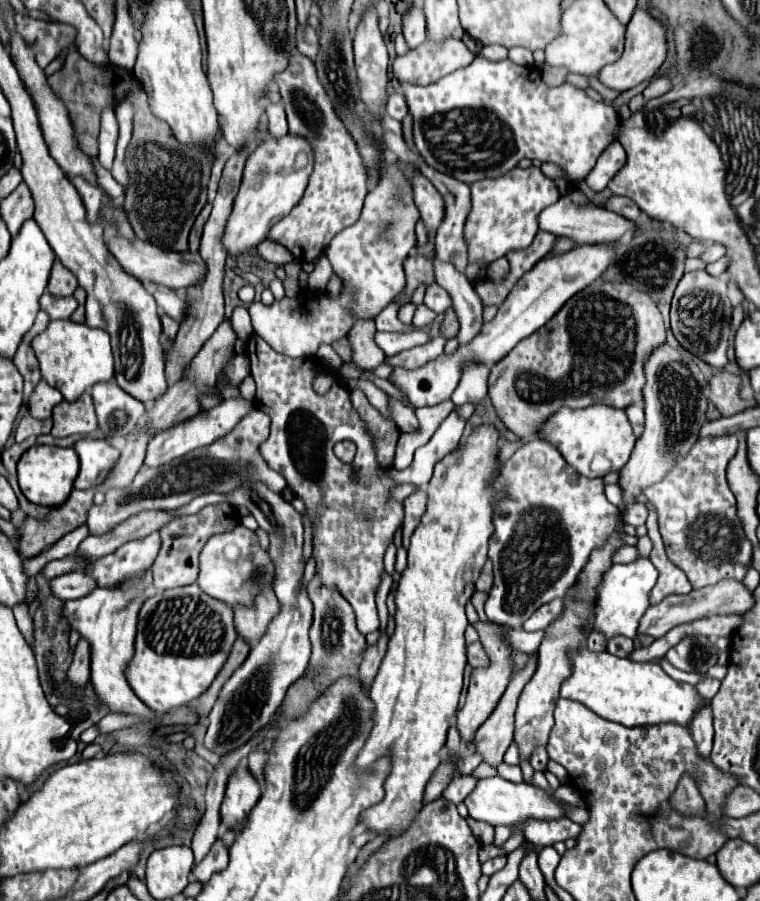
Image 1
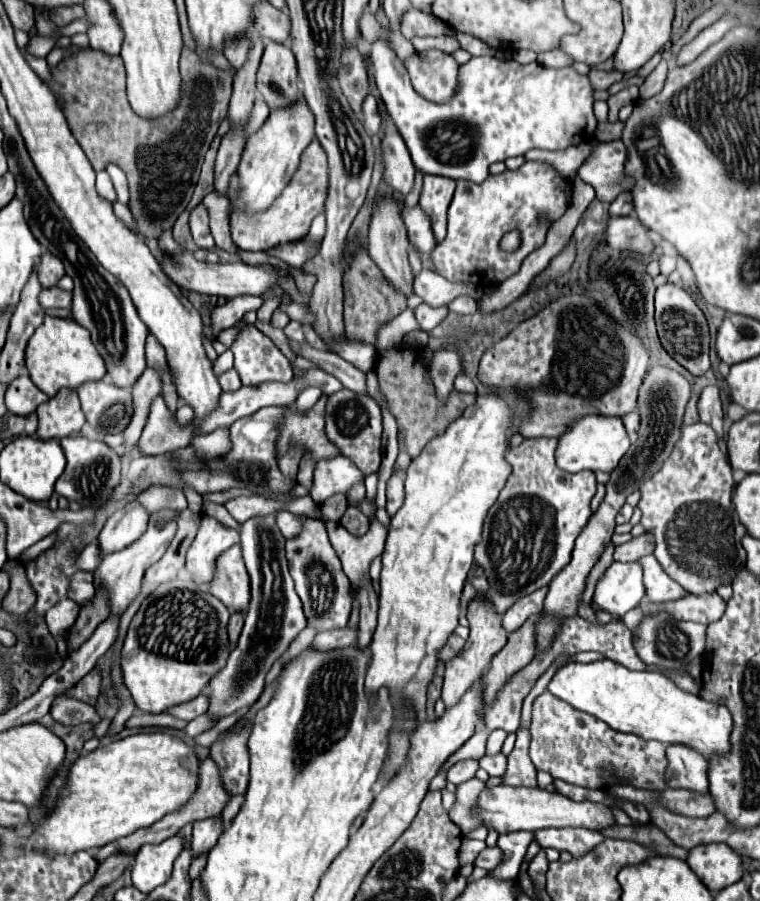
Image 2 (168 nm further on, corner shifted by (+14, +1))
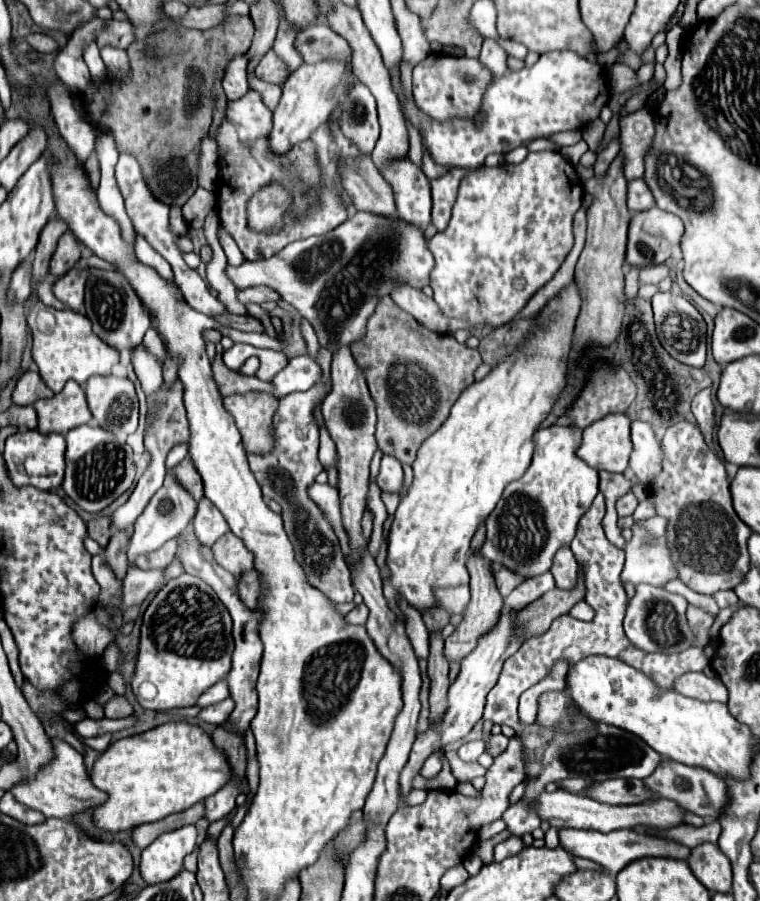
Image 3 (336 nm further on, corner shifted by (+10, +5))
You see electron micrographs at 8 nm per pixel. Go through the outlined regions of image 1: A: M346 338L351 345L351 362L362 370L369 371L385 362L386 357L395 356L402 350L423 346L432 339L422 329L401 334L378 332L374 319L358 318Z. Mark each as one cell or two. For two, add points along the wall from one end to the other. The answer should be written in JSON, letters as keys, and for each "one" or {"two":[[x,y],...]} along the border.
{"A":{"two":[[376,331],[373,335],[374,343],[384,353],[385,357]]}}

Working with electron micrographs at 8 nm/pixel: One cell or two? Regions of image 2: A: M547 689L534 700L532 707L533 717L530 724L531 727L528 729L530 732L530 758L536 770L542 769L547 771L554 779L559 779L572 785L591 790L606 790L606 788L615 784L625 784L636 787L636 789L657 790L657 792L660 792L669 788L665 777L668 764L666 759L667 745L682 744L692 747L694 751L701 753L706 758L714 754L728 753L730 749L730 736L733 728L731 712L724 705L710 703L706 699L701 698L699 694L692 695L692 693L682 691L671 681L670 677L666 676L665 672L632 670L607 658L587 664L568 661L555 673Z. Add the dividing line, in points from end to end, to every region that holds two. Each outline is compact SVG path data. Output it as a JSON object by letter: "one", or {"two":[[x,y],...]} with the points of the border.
{"A":{"two":[[547,690],[579,710],[603,720],[615,730],[636,734],[666,745]]}}

